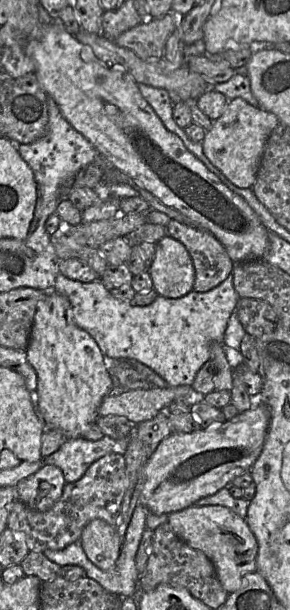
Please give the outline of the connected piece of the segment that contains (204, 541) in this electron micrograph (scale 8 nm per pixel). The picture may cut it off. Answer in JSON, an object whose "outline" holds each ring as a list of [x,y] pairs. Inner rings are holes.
{"outline":[[[190,506],[181,511],[168,515],[168,524],[173,532],[190,547],[203,552],[213,563],[217,577],[222,587],[230,594],[242,586],[242,579],[246,574],[257,570],[258,543],[250,530],[246,519],[241,518],[229,508],[224,506]]]}

